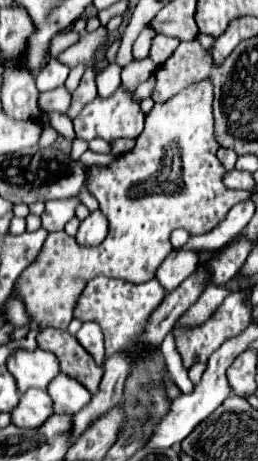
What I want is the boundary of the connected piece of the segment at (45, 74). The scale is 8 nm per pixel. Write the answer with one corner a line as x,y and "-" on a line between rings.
50,58
36,76
38,90
54,90
54,88
62,86
64,80
68,78
68,72
70,72
70,68
66,64
58,62
56,58

